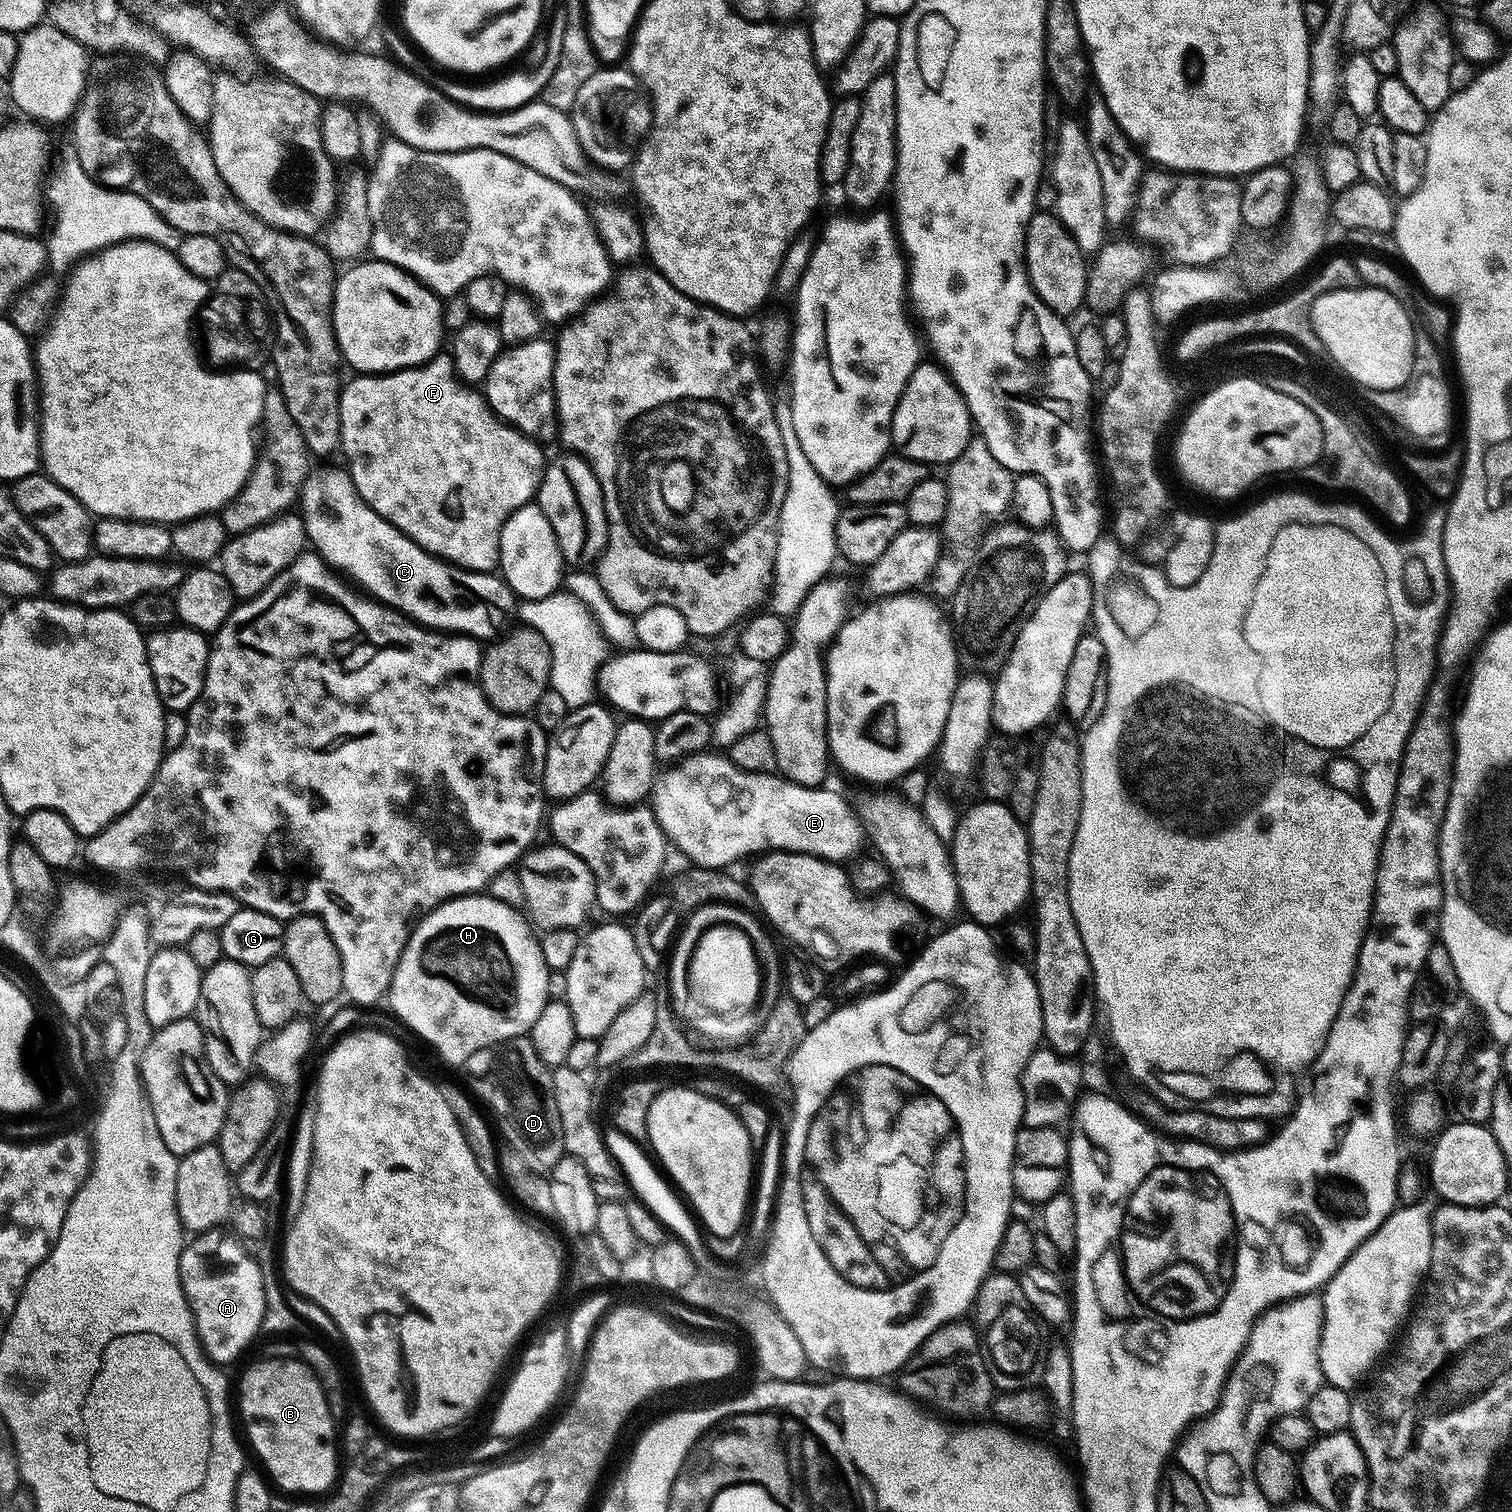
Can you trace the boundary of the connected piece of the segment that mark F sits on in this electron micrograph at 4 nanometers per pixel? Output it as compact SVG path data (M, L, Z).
M437 354L425 364L419 364L417 368L403 368L397 372L383 374L356 374L351 378L353 380L349 384L347 381L340 389L339 451L344 452L345 458L348 459L346 470L352 475L360 497L375 512L382 514L386 522L402 530L402 534L418 542L418 546L422 546L430 555L439 556L449 564L457 564L458 567L471 572L495 573L500 562L500 535L506 518L510 518L510 514L514 514L514 510L518 510L523 504L533 503L536 492L540 489L540 479L543 478L546 467L546 455L544 456L543 450L539 448L541 445L533 437L526 436L512 425L504 423L484 399L483 391L463 383L456 375L451 355Z

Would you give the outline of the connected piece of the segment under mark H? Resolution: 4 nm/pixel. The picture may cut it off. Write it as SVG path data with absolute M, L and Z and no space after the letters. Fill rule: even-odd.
M469 894L466 896L453 896L451 900L445 900L444 903L439 904L439 906L436 907L434 911L428 913L428 915L420 917L418 923L415 925L415 927L413 927L412 933L410 933L410 935L408 936L406 946L404 947L404 949L402 950L402 954L400 955L400 961L398 962L398 966L396 967L396 969L394 970L394 974L392 975L392 986L388 990L386 1004L389 1004L389 1006L392 1007L393 1014L396 1015L397 1018L400 1019L401 1022L409 1028L410 1031L417 1032L417 1034L420 1035L426 1043L432 1044L433 1050L436 1051L437 1054L440 1055L446 1063L460 1064L460 1066L467 1065L470 1054L474 1054L474 1050L493 1048L495 1044L501 1044L501 1042L503 1042L504 1040L509 1040L510 1038L514 1038L515 1036L523 1036L525 1034L531 1033L532 1027L534 1026L534 1021L538 1019L538 1014L542 1014L542 1006L546 1006L548 1004L549 997L547 994L547 976L549 973L549 968L546 964L546 960L543 958L540 940L537 939L536 936L535 938L532 937L532 932L534 933L534 928L529 921L529 917L525 915L525 913L519 908L511 908L510 906L506 906L504 902L498 902L497 900L495 900L494 897L487 894Z

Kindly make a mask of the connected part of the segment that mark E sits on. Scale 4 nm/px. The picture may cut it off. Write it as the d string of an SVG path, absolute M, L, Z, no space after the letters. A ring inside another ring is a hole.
M705 750L696 753L695 756L688 757L684 761L678 762L673 766L667 767L655 781L654 787L650 793L650 807L652 813L658 818L658 822L662 826L664 835L668 837L669 841L680 852L685 852L689 856L691 863L695 867L727 869L735 860L740 860L743 856L751 857L753 854L763 854L766 852L801 852L807 856L817 856L819 860L831 860L833 862L851 861L857 855L856 851L866 842L866 828L862 823L859 815L855 816L852 813L852 808L829 786L817 786L815 788L807 788L801 784L796 784L793 780L785 780L779 774L771 772L747 772L738 766L734 766L734 762L729 760L727 755L720 754L715 756L712 750Z

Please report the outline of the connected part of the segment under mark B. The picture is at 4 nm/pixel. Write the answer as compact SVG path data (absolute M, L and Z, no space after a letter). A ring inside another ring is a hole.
M260 1360L250 1365L240 1376L240 1416L244 1419L244 1432L257 1458L264 1463L263 1471L267 1479L277 1489L280 1487L284 1492L327 1493L337 1483L338 1424L328 1408L320 1379L303 1360Z

